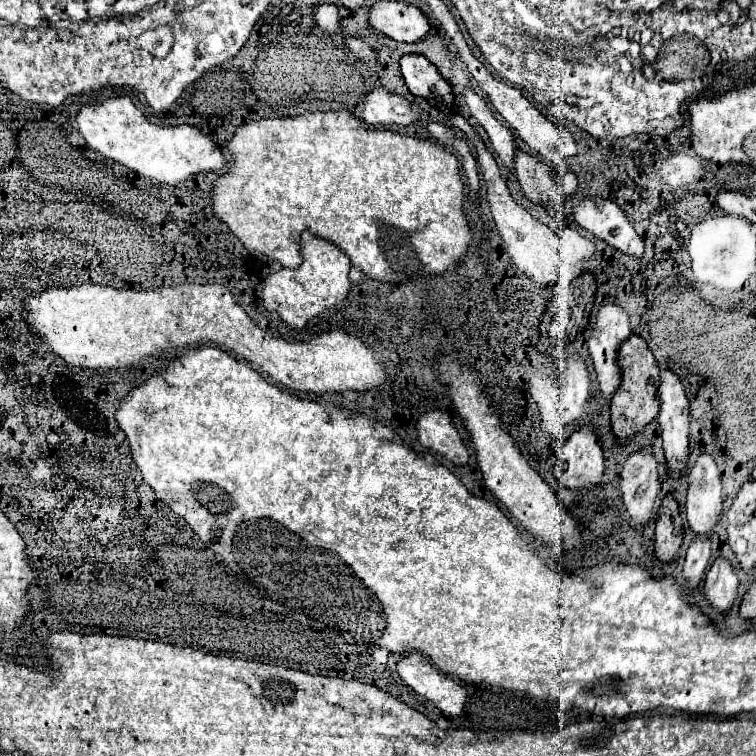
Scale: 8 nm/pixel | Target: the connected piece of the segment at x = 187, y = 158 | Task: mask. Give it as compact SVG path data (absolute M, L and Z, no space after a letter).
M127 96L109 98L99 104L81 106L77 116L77 130L87 140L87 146L105 158L113 158L123 166L135 170L137 174L165 182L177 184L189 178L195 178L199 172L213 172L227 166L221 148L215 144L211 136L205 136L193 126L171 126L161 128L151 122L135 108L135 104Z

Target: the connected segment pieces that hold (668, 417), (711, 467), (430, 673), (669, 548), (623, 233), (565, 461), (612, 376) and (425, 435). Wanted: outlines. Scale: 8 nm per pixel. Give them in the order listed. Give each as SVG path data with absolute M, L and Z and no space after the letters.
M673 372L661 374L659 386L661 416L657 422L661 426L661 440L665 450L667 474L673 486L679 482L689 460L689 400L679 378Z
M701 454L689 468L687 482L685 518L689 528L695 534L713 534L723 512L721 474L715 460L709 454Z
M413 652L413 654L407 654L405 658L401 658L401 662L397 662L397 674L393 676L389 688L393 688L393 696L403 700L407 706L413 704L413 690L427 698L429 702L433 702L443 714L449 714L449 716L459 716L463 706L465 706L465 698L467 698L467 692L463 686L457 686L455 680L451 680L451 676L439 672L421 652Z
M667 496L661 502L659 516L655 520L655 558L663 564L675 562L679 558L679 548L683 544L683 518L679 514L677 502Z
M585 200L575 206L573 218L583 230L591 232L595 238L605 240L611 248L635 256L637 260L643 258L643 238L633 230L623 210L619 210L611 200Z
M591 426L575 432L561 448L561 474L557 484L565 490L589 490L601 482L603 476L603 448Z
M605 304L599 310L597 322L593 326L593 334L589 338L589 354L597 372L599 390L607 402L611 404L611 398L615 390L621 386L621 366L619 366L619 346L631 338L629 318L621 310L621 306Z
M441 410L427 412L417 420L415 428L417 428L417 440L421 446L431 448L433 452L439 452L441 456L445 456L457 466L467 464L469 450L463 444L447 412L441 412Z

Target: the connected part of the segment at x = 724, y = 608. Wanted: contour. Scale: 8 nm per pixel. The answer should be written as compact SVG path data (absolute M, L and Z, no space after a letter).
M717 556L711 570L705 576L703 596L705 600L721 614L727 614L737 598L737 586L739 580L733 572L733 566L729 560Z

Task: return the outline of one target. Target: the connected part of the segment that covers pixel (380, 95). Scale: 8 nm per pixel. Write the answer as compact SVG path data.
M375 88L367 94L363 106L363 120L373 126L411 126L423 118L421 108L413 106L407 98L387 92L385 88Z

